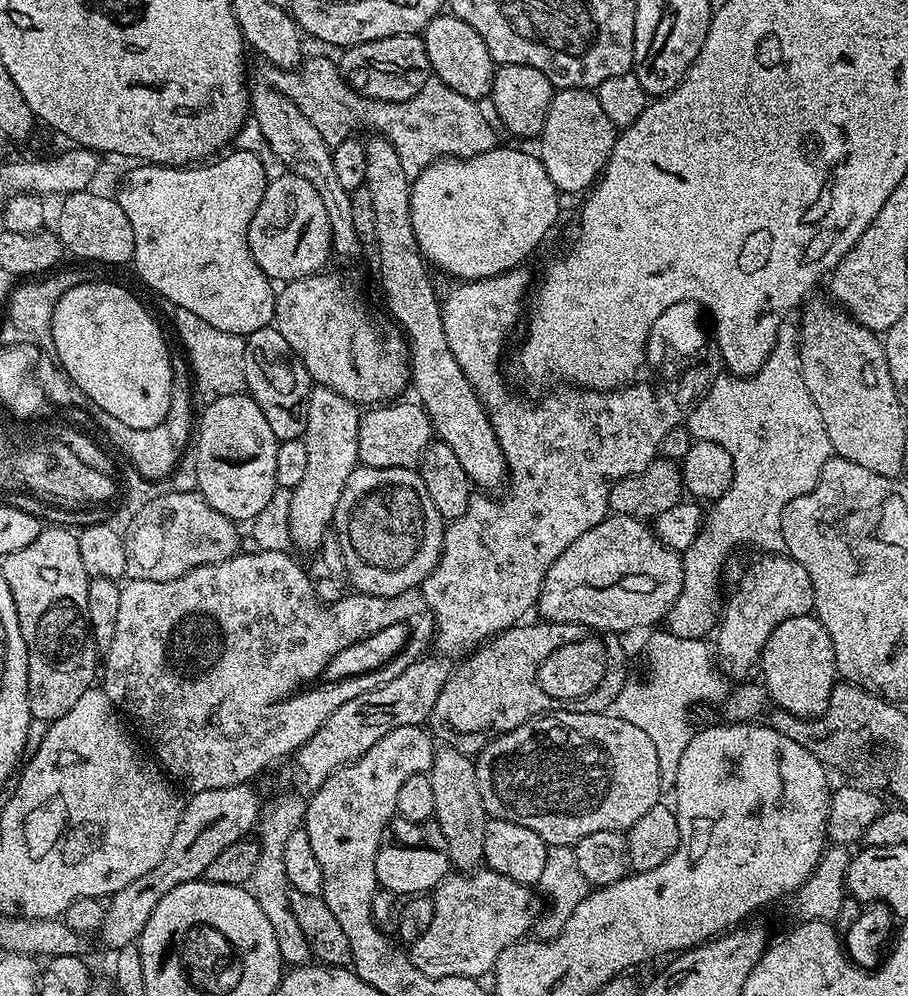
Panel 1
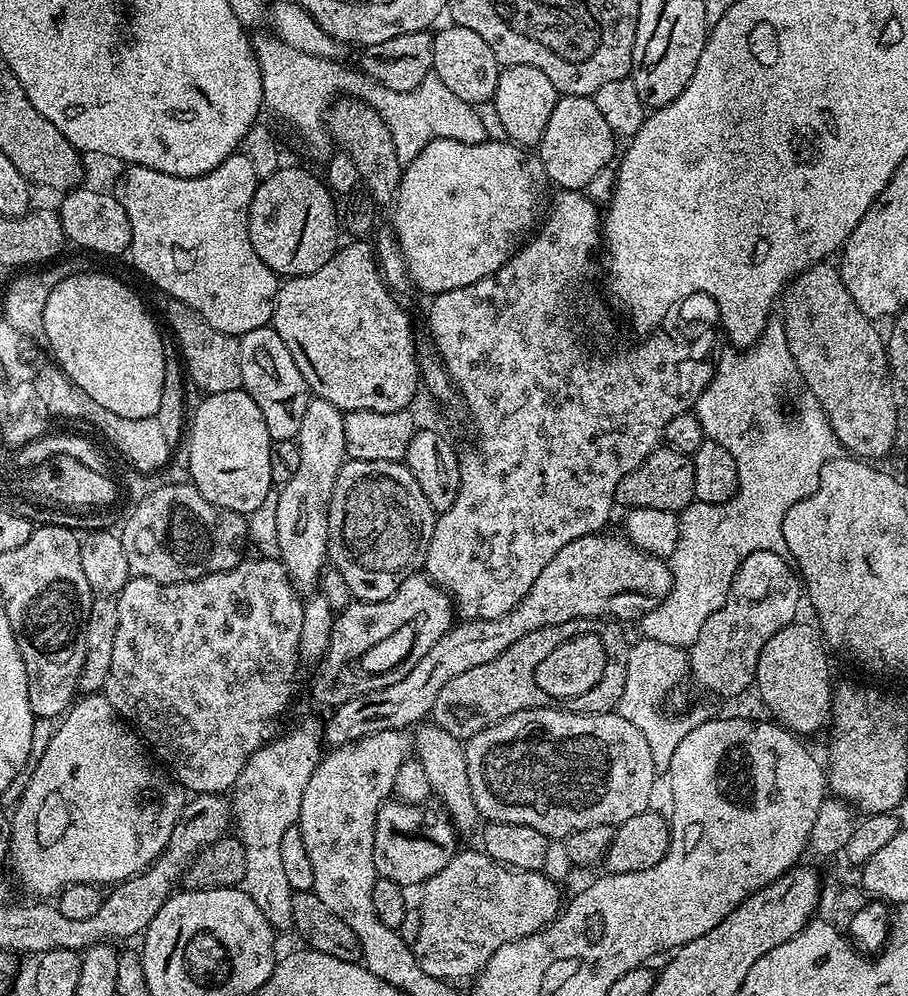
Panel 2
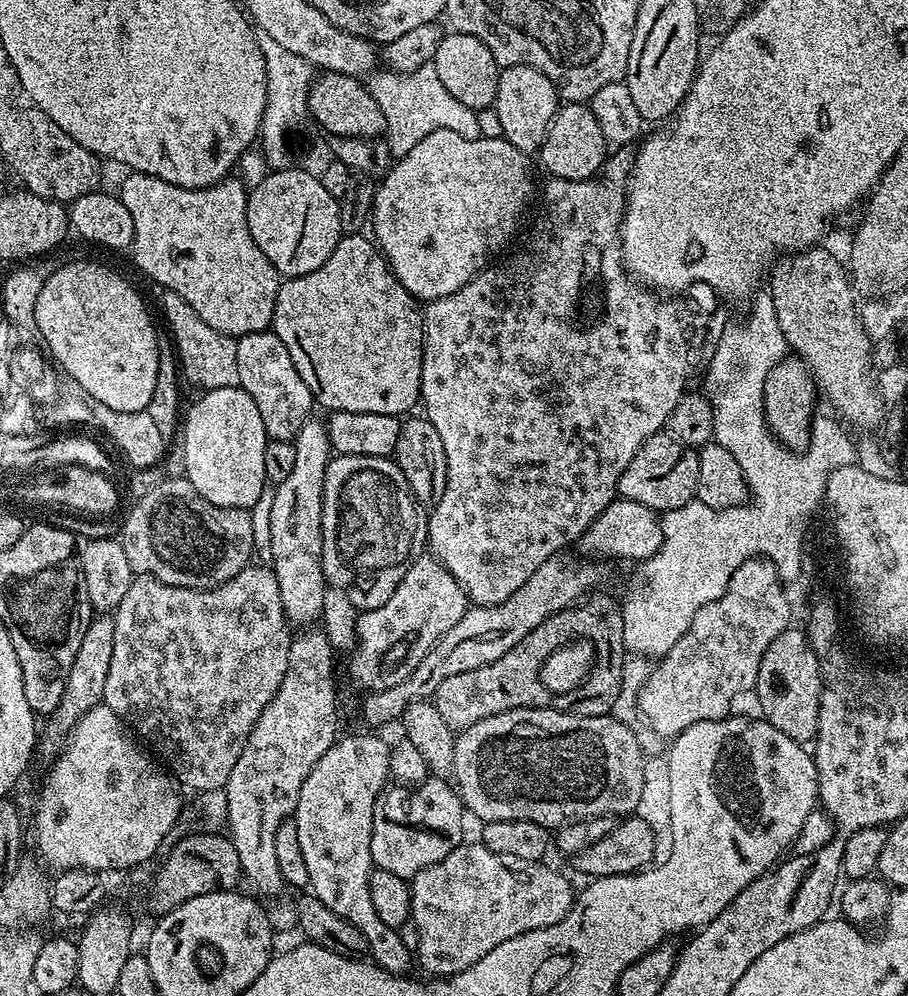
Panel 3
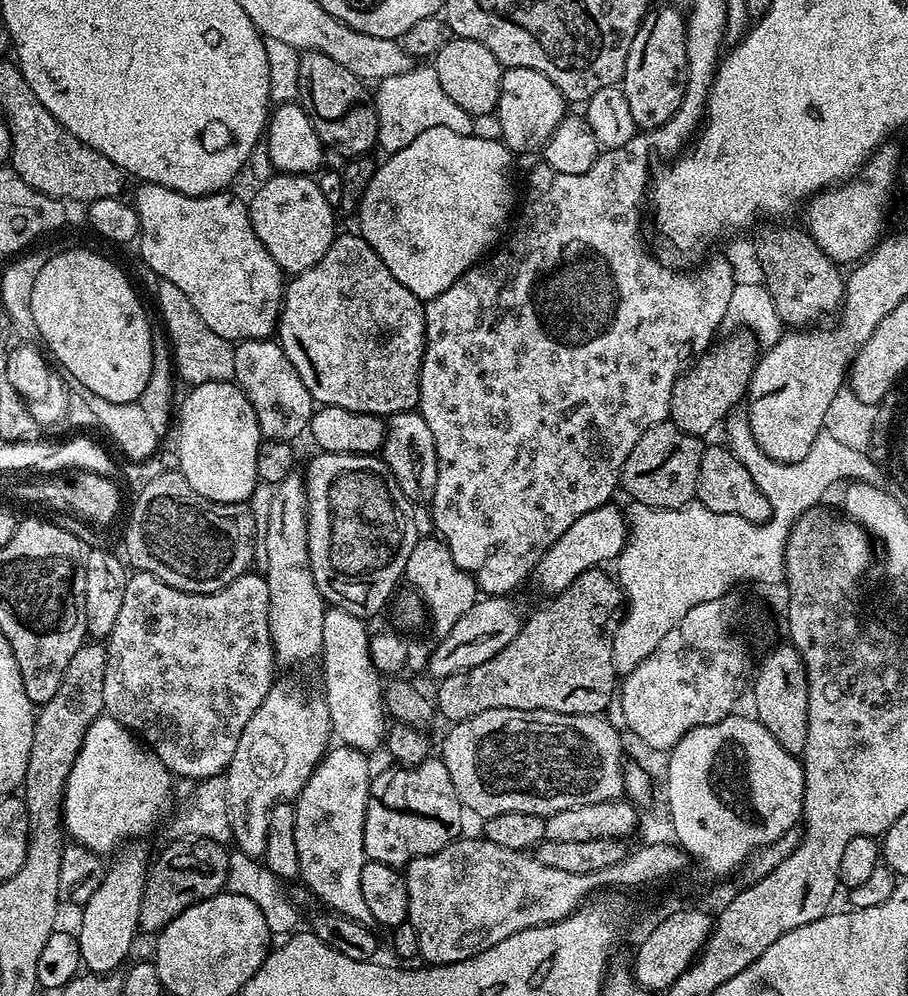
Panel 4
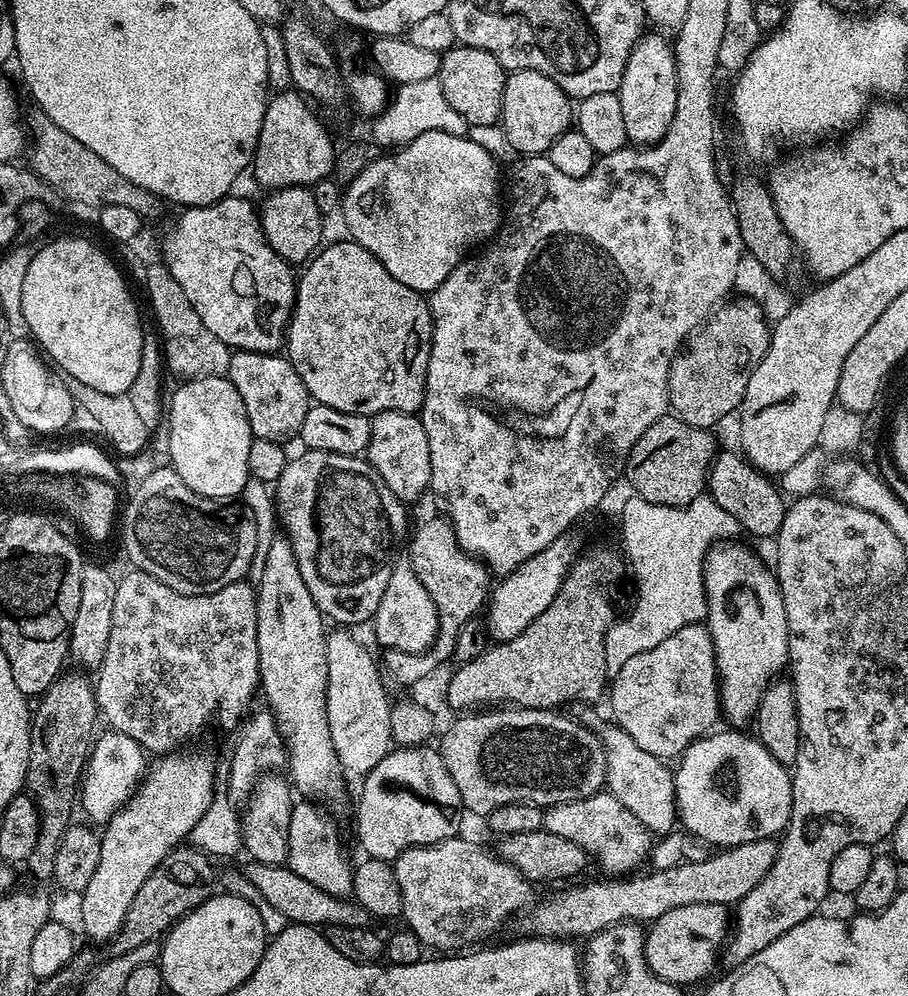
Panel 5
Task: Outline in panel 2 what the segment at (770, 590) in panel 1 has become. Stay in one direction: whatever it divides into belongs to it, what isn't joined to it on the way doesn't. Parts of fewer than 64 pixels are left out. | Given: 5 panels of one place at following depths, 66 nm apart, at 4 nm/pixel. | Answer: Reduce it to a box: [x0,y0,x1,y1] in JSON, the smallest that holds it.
[690,550,802,696]

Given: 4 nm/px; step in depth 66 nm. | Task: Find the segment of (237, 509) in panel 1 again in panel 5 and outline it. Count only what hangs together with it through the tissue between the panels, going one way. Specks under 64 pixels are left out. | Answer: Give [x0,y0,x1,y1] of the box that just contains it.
[166,376,254,501]

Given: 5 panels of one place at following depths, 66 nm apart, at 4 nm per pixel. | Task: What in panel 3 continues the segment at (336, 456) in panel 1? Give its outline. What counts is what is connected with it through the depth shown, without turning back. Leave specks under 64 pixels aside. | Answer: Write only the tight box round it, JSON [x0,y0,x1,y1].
[270,418,334,625]

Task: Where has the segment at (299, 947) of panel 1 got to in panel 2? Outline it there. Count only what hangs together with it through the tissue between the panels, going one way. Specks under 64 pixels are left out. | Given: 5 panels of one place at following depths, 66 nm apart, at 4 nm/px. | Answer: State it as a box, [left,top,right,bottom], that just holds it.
[230,720,322,934]

